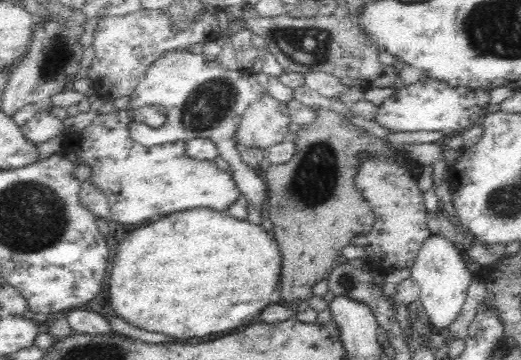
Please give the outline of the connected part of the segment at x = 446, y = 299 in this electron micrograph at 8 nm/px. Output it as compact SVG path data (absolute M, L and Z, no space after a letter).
M432 234L420 247L415 262L410 267L412 279L419 285L420 295L418 303L422 304L422 307L426 310L426 315L428 315L429 322L435 331L448 327L460 315L462 306L466 301L468 286L473 278L477 276L477 273L472 273L466 268L466 258L467 256L464 253L454 247L454 242L446 239L445 236Z

